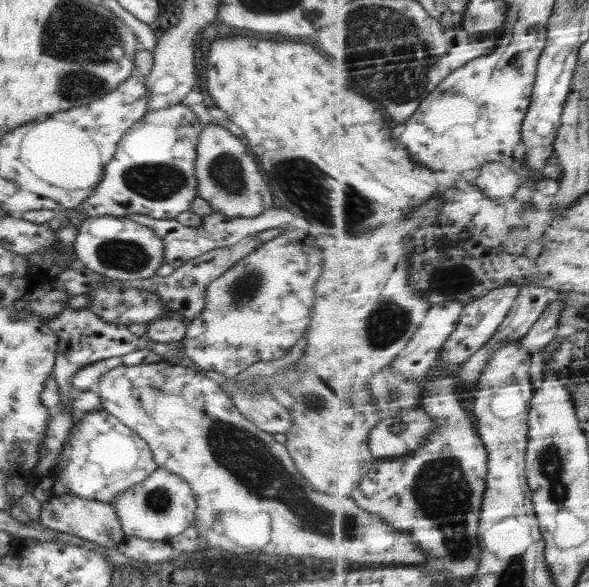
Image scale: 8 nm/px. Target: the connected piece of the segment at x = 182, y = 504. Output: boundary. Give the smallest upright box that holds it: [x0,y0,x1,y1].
[110,467,197,541]

